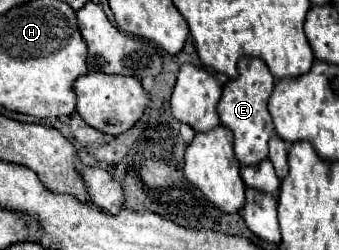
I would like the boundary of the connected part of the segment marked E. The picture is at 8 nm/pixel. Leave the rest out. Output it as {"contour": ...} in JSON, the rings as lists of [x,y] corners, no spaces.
{"contour":[[[241,57],[239,59],[239,77],[229,79],[223,87],[223,97],[217,107],[221,125],[229,127],[235,135],[235,155],[241,165],[257,165],[259,161],[267,159],[267,141],[275,133],[271,115],[267,111],[267,101],[271,89],[275,85],[275,77],[271,75],[269,67],[259,57]]]}

